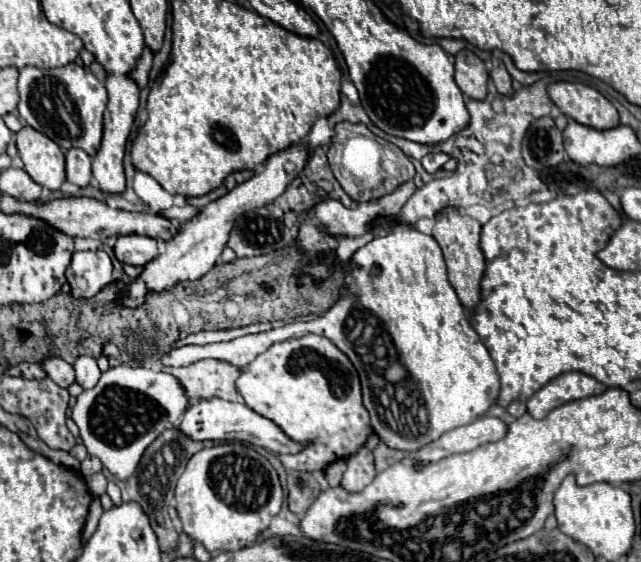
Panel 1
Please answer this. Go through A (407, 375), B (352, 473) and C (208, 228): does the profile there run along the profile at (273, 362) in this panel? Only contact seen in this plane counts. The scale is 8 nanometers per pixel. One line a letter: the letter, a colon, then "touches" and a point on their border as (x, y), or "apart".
A: touches (339, 350)
B: touches (355, 451)
C: apart

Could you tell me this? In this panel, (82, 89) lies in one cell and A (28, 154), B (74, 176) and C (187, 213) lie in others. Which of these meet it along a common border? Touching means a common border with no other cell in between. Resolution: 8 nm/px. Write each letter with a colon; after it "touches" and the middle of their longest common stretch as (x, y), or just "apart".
A: touches (45, 135)
B: touches (80, 148)
C: apart

